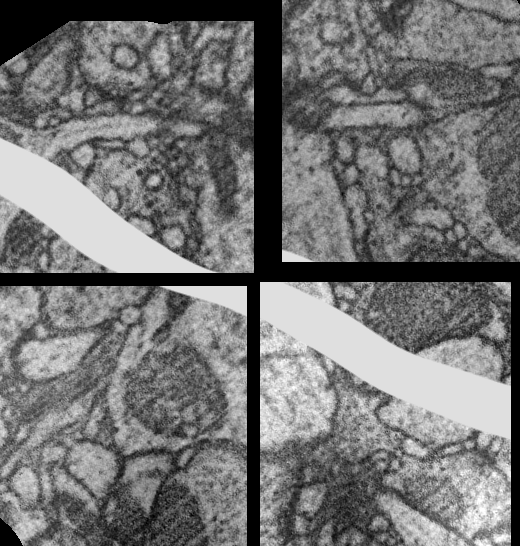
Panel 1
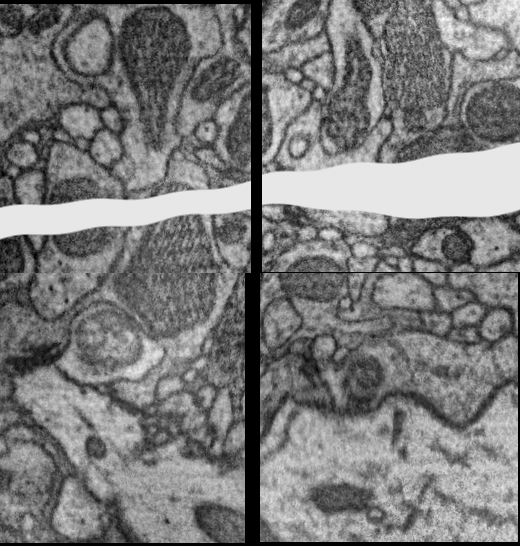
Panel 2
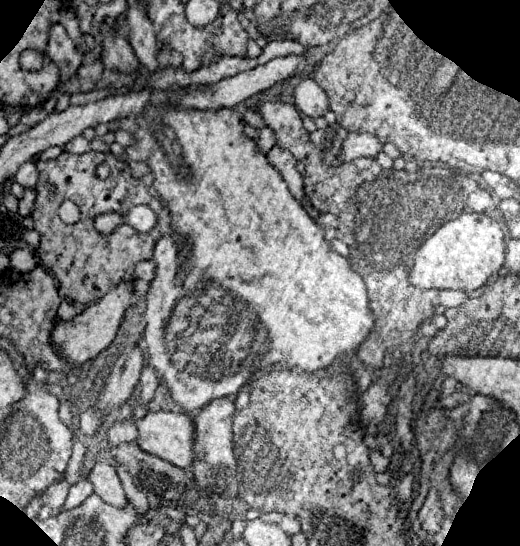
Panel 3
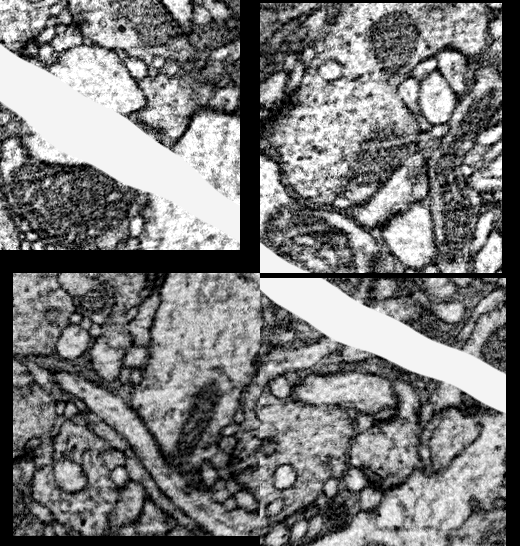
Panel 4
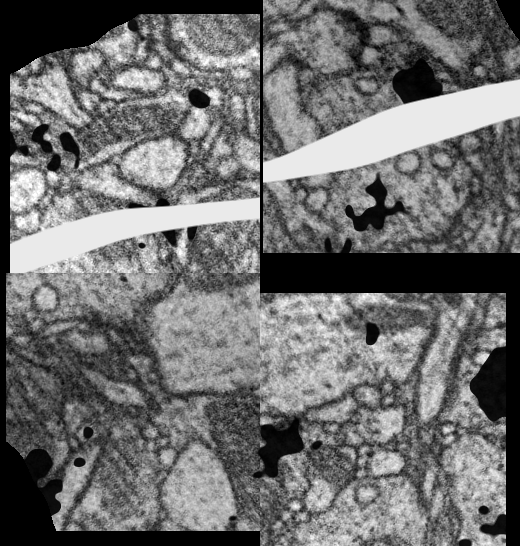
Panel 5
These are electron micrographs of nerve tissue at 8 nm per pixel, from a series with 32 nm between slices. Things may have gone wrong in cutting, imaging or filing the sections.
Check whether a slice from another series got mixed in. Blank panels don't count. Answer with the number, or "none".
2

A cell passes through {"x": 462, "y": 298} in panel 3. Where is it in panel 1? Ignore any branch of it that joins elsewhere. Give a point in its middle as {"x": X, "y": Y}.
{"x": 411, "y": 447}

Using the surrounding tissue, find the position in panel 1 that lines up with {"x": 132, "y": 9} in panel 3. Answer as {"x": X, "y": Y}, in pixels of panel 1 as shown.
{"x": 240, "y": 42}

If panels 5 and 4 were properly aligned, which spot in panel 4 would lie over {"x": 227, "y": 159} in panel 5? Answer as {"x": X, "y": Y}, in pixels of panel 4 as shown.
{"x": 387, "y": 294}

